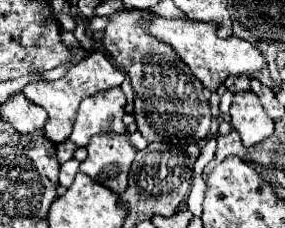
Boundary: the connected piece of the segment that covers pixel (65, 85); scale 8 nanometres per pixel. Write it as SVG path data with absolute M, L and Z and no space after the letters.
M95 51L85 59L85 63L77 63L77 65L69 67L61 79L29 83L29 85L25 85L23 93L31 103L35 103L47 111L45 137L49 141L53 141L55 145L59 145L59 143L67 141L71 135L75 115L77 115L77 107L79 107L81 99L91 97L91 95L101 93L101 91L107 91L107 89L113 89L113 87L119 87L123 83L123 79L125 79L125 75L105 57L105 53Z

